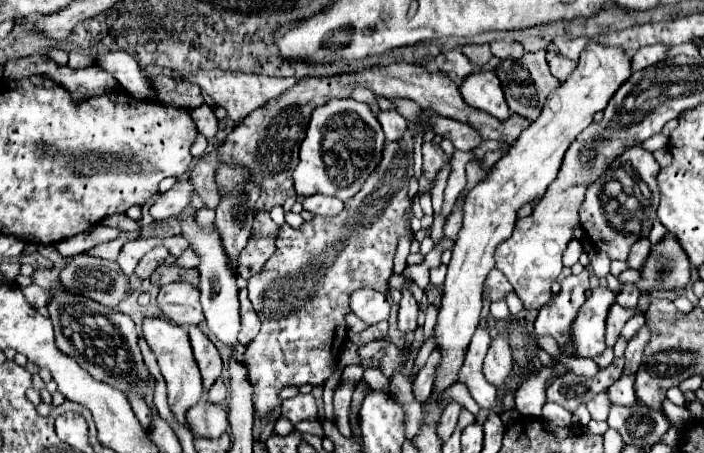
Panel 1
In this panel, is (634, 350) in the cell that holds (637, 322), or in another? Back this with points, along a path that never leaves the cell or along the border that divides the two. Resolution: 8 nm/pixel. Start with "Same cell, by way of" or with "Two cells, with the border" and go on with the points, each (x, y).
Two cells, with the border (627, 342), (630, 342), (638, 334), (638, 331), (640, 331), (640, 329), (642, 329), (643, 326), (645, 326)

